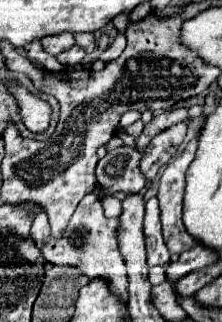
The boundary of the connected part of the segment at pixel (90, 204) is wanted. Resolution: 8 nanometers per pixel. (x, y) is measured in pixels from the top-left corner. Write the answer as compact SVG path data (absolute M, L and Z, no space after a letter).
M88 192L82 202L78 204L68 228L62 232L62 236L58 240L50 238L50 224L48 224L48 216L44 210L40 210L38 204L16 204L16 206L30 206L30 214L32 214L32 240L36 242L36 246L44 252L44 258L52 264L70 264L70 266L78 266L82 270L82 274L86 274L88 278L106 278L110 282L110 288L114 290L114 294L118 294L124 302L126 302L126 262L118 250L118 242L116 242L116 226L118 226L118 218L106 218L102 204L100 204L100 196L94 192Z

